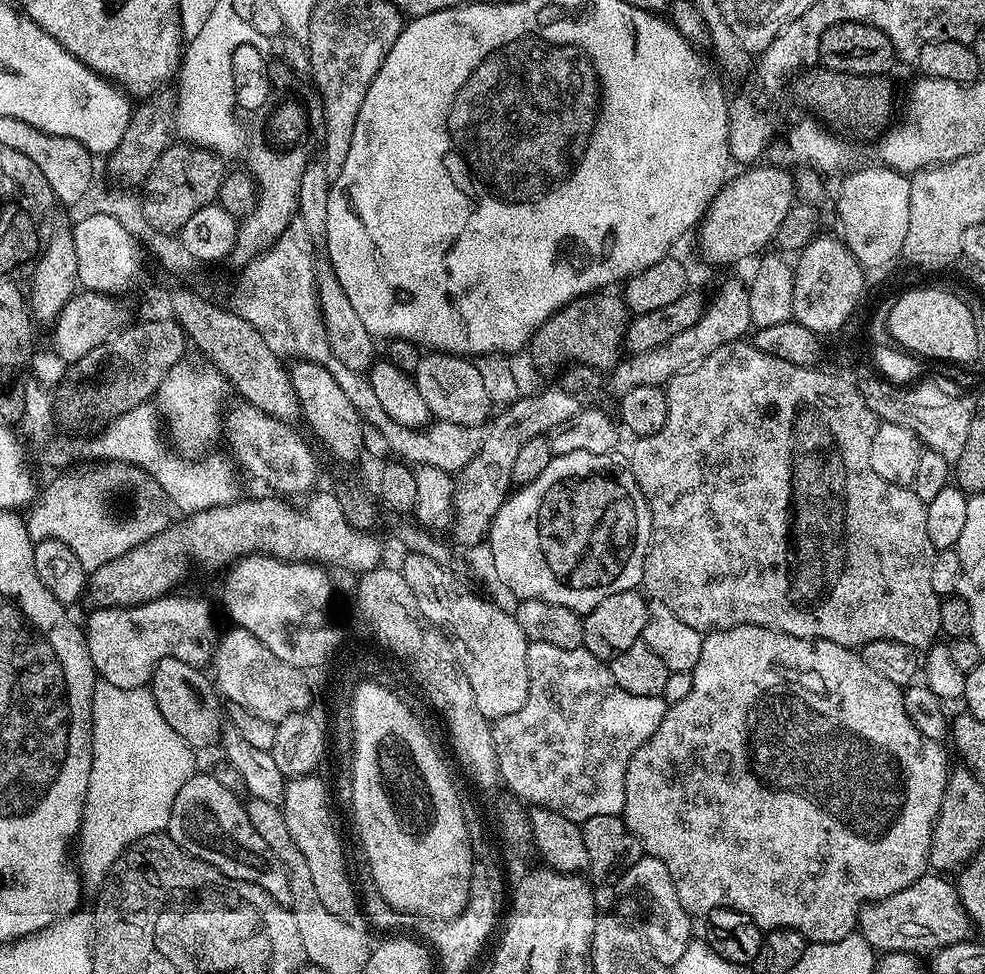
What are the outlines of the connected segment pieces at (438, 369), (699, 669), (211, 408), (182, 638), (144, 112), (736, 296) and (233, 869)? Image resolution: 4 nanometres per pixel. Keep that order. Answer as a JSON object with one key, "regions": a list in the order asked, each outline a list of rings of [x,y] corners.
{"regions":[[[[429,351],[421,355],[418,370],[414,373],[418,390],[426,406],[430,406],[436,420],[454,422],[458,426],[479,429],[489,423],[494,405],[486,385],[482,383],[482,374],[471,359],[463,356],[450,356],[447,352]]],[[[757,624],[718,628],[707,633],[702,642],[702,655],[698,658],[698,666],[694,666],[692,671],[690,694],[686,694],[686,698],[682,698],[682,702],[669,707],[668,713],[664,715],[658,726],[658,730],[654,730],[652,737],[642,746],[638,746],[638,750],[634,750],[634,754],[630,758],[630,766],[626,770],[626,802],[622,813],[624,824],[640,839],[641,849],[647,855],[658,858],[658,862],[662,862],[662,866],[666,866],[666,870],[670,870],[670,878],[678,890],[678,902],[682,902],[682,906],[693,917],[707,917],[708,913],[716,908],[733,908],[750,917],[762,930],[789,928],[798,934],[802,934],[805,941],[814,944],[838,942],[857,931],[860,909],[865,904],[874,904],[877,900],[886,898],[890,894],[898,894],[898,890],[906,890],[906,886],[910,886],[919,876],[925,875],[929,871],[930,842],[934,834],[936,819],[940,814],[942,796],[946,794],[950,771],[950,763],[948,764],[948,756],[944,753],[944,747],[945,745],[941,741],[926,738],[917,730],[906,712],[901,685],[890,682],[890,678],[882,678],[882,674],[877,674],[875,670],[870,670],[870,666],[866,666],[866,662],[861,658],[859,651],[846,646],[838,646],[834,642],[826,642],[825,640],[794,638],[785,632],[775,632],[772,628],[763,628]]],[[[179,360],[168,371],[162,386],[155,394],[154,404],[171,447],[184,458],[200,458],[222,436],[222,425],[226,420],[224,399],[230,393],[230,384],[213,363],[191,364],[190,360]]],[[[169,594],[158,598],[157,600],[151,600],[145,604],[137,604],[131,608],[96,608],[92,610],[92,613],[88,616],[88,624],[86,623],[86,635],[88,637],[88,649],[90,650],[90,662],[96,668],[96,675],[101,680],[110,682],[110,686],[122,686],[122,690],[130,690],[131,688],[145,687],[152,679],[152,671],[156,668],[158,662],[162,662],[162,658],[178,658],[182,662],[187,664],[194,664],[197,666],[208,666],[213,663],[214,660],[214,645],[218,640],[218,631],[212,625],[212,608],[204,600],[199,600],[196,596],[176,596],[180,594]]],[[[157,90],[152,93],[151,97],[143,102],[137,103],[132,110],[132,117],[126,126],[126,134],[122,134],[122,142],[118,142],[118,146],[114,151],[109,152],[106,157],[108,163],[108,171],[106,176],[115,185],[128,187],[136,190],[143,185],[144,180],[150,174],[150,170],[158,162],[158,158],[162,158],[162,154],[168,149],[168,145],[174,140],[174,96],[171,91]]],[[[728,280],[720,288],[716,297],[711,297],[710,303],[705,307],[702,318],[690,330],[682,330],[682,334],[670,338],[666,346],[658,346],[654,350],[646,350],[635,354],[628,354],[610,372],[610,384],[617,388],[620,394],[634,390],[638,386],[654,386],[655,388],[667,385],[669,380],[676,377],[679,372],[693,368],[702,358],[714,354],[727,344],[743,341],[752,328],[750,318],[750,294],[748,284],[740,280]]],[[[194,774],[186,786],[178,790],[178,798],[174,798],[166,835],[178,842],[182,850],[202,858],[202,862],[210,862],[222,874],[262,886],[262,890],[266,890],[266,894],[273,896],[279,904],[291,905],[292,895],[286,870],[274,850],[266,846],[266,838],[254,830],[245,801],[240,799],[237,793],[222,786],[214,775]]]]}

